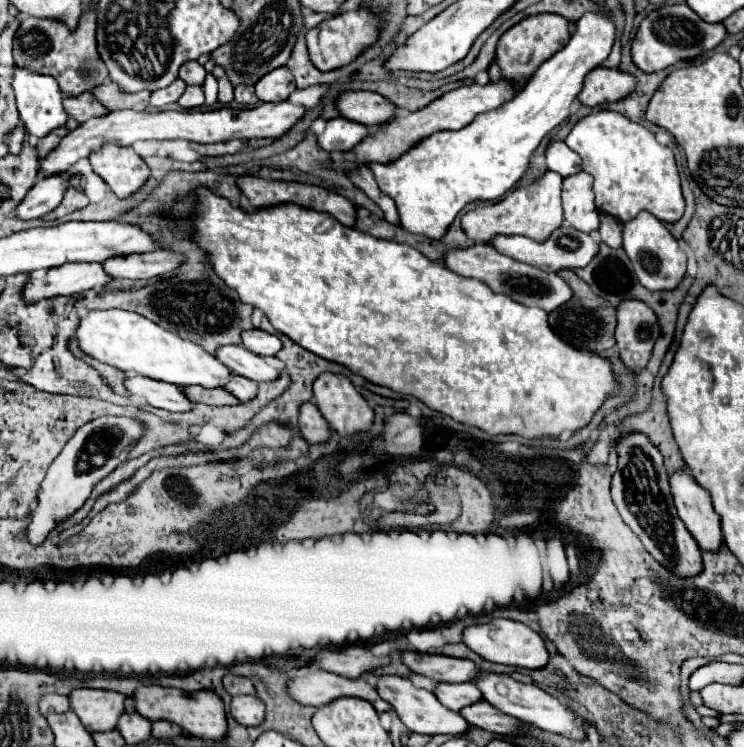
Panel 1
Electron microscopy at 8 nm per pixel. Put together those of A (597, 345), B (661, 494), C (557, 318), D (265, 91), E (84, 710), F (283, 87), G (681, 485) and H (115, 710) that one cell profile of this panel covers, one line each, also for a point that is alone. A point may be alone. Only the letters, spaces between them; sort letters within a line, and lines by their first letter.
A C
B
D F
E H
G

